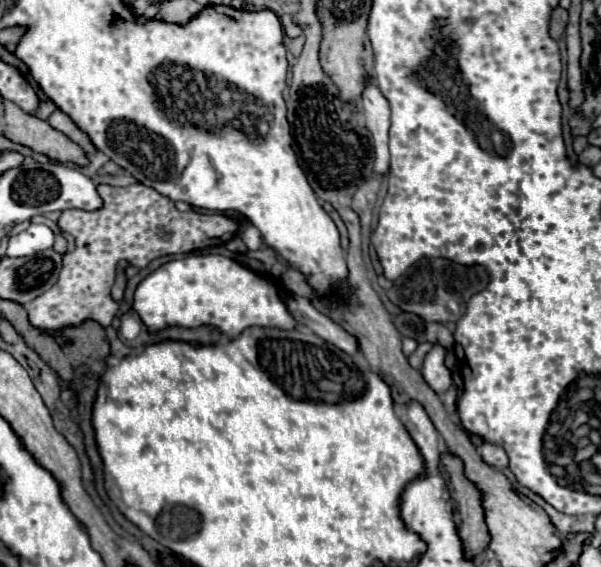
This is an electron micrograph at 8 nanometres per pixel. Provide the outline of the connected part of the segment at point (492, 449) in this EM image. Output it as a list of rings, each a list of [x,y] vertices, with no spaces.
[[[482,443],[482,447],[478,449],[480,457],[494,469],[498,471],[504,471],[508,467],[508,455],[504,453],[502,447],[498,445],[492,445],[492,443]]]

